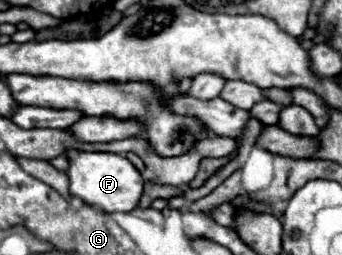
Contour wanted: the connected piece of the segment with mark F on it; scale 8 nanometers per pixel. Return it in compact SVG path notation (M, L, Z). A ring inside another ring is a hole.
M68 151L68 159L70 159L70 167L68 167L70 193L74 197L80 197L82 201L86 201L92 207L100 207L106 213L136 209L136 205L142 197L144 179L126 157L120 157L116 153Z

